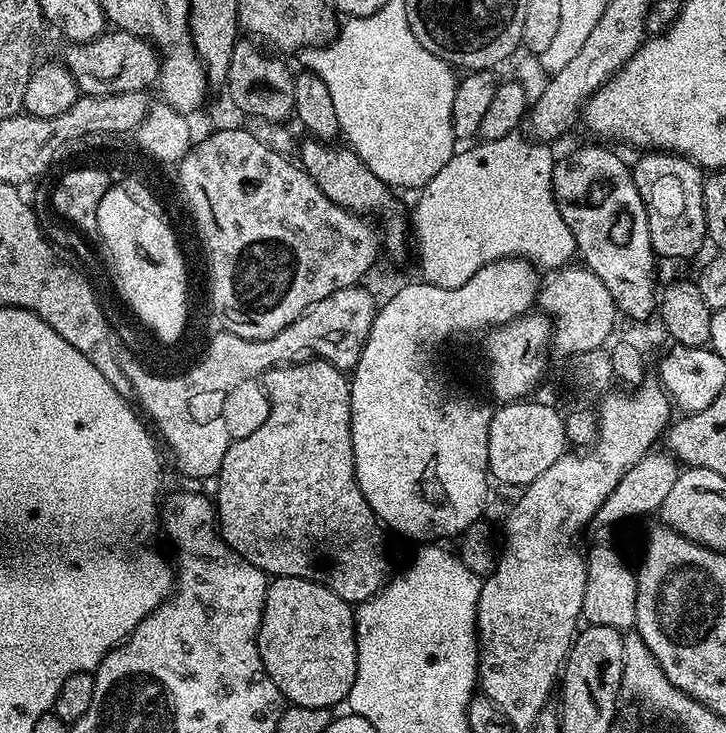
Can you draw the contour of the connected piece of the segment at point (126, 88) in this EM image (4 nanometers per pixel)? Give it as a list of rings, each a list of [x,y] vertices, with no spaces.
[[[108,30],[96,40],[68,46],[62,64],[74,78],[77,89],[86,96],[123,98],[142,91],[147,84],[155,85],[160,74],[157,49],[140,36],[119,30]]]

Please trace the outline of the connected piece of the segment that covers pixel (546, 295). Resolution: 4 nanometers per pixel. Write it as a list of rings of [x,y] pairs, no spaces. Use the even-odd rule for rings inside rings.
[[[578,265],[559,269],[549,283],[541,287],[537,305],[554,321],[552,348],[558,355],[571,358],[583,352],[601,349],[611,334],[618,309],[605,283],[588,268]]]

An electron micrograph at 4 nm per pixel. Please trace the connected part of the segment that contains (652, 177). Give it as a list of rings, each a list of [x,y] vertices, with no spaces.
[[[652,150],[641,156],[644,157],[637,164],[631,165],[632,177],[638,186],[638,194],[642,194],[642,202],[646,206],[646,218],[653,252],[657,257],[664,259],[665,256],[668,260],[688,260],[691,256],[698,255],[708,240],[708,227],[704,213],[705,173],[684,156],[671,152]]]

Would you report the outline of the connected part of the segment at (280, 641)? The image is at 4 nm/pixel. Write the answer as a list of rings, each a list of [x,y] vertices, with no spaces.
[[[278,576],[269,583],[268,593],[264,599],[264,608],[260,612],[260,627],[256,629],[256,645],[258,646],[258,654],[262,658],[262,666],[266,666],[266,674],[270,674],[274,686],[278,686],[285,701],[291,705],[329,709],[339,701],[340,703],[345,701],[350,689],[354,686],[354,678],[356,677],[356,621],[353,605],[347,600],[338,598],[338,594],[334,594],[334,590],[330,590],[318,582],[306,578],[294,578],[293,576]]]

